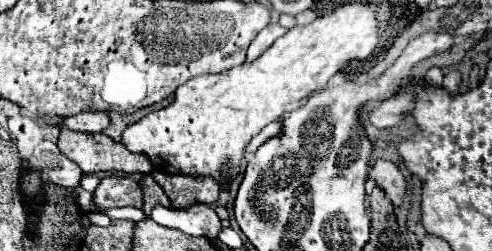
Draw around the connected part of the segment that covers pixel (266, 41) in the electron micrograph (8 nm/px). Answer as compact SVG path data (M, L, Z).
M272 23L272 25L264 27L264 29L256 35L256 39L250 43L250 47L248 47L248 61L256 61L256 59L258 59L268 47L272 47L272 43L274 43L278 37L282 37L286 31L288 31L288 29L284 29L284 27L278 25L278 23Z

